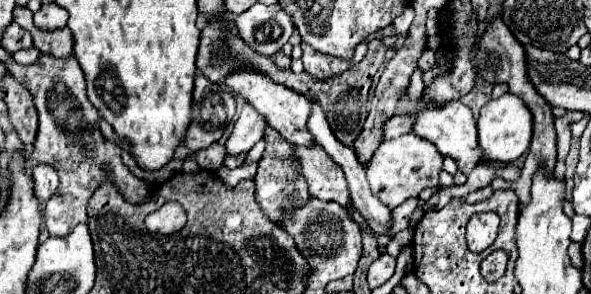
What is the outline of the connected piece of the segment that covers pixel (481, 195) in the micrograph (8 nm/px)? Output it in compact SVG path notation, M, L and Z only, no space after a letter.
M481 187L481 189L477 189L477 191L471 191L463 201L465 201L465 203L479 203L479 201L485 201L491 193L493 193L491 187Z

